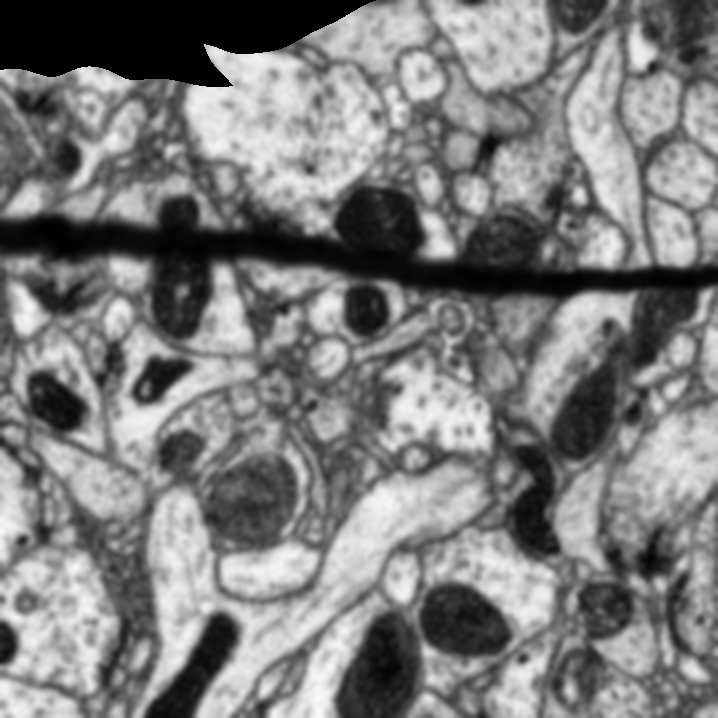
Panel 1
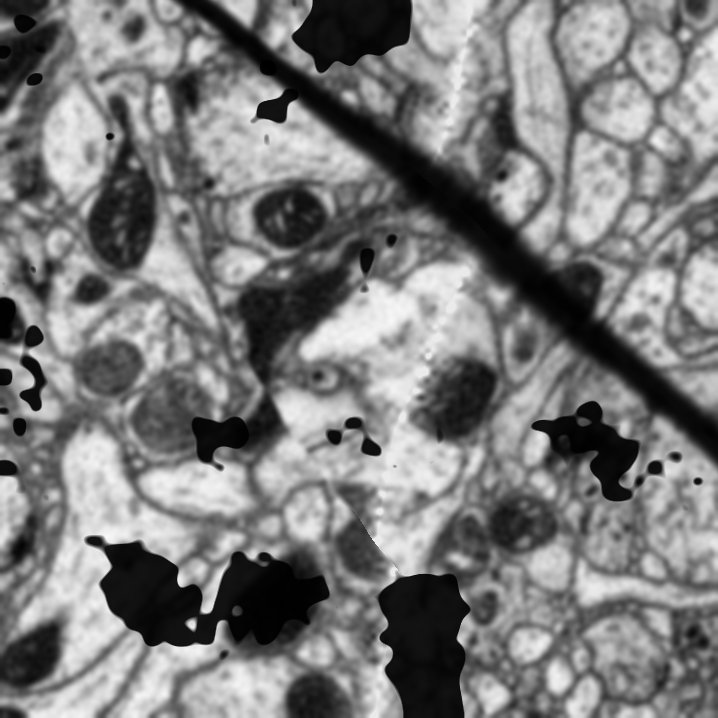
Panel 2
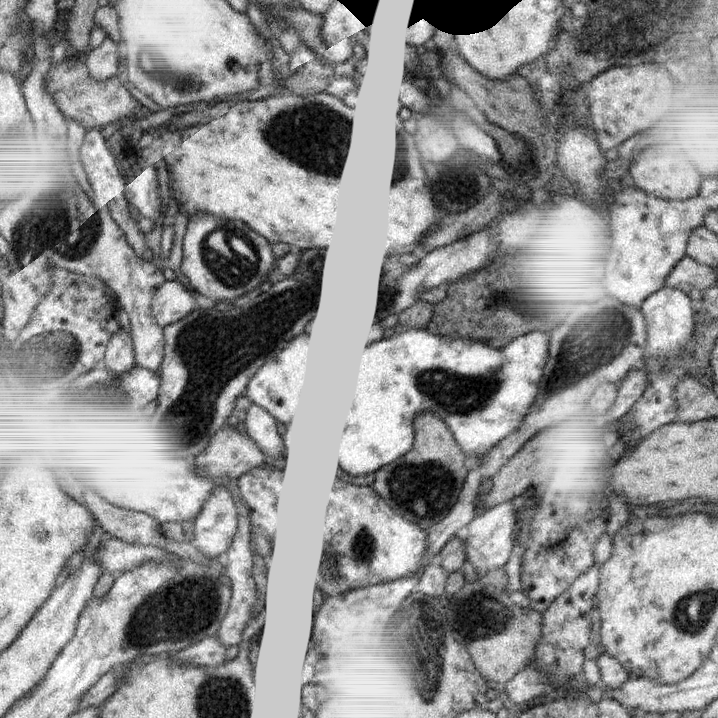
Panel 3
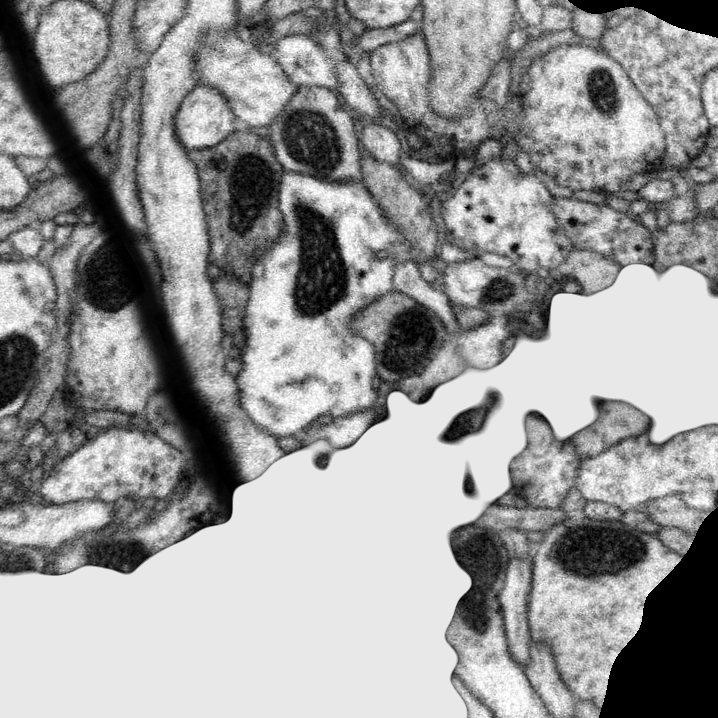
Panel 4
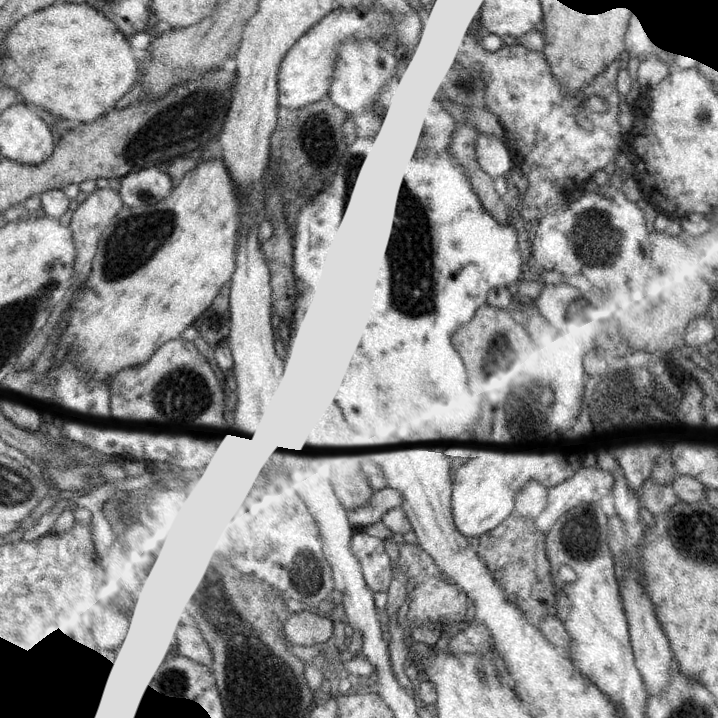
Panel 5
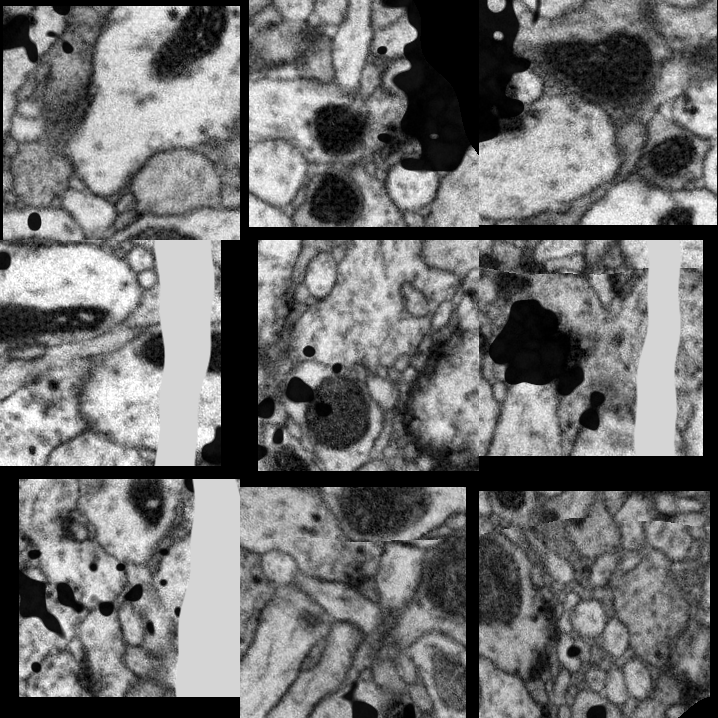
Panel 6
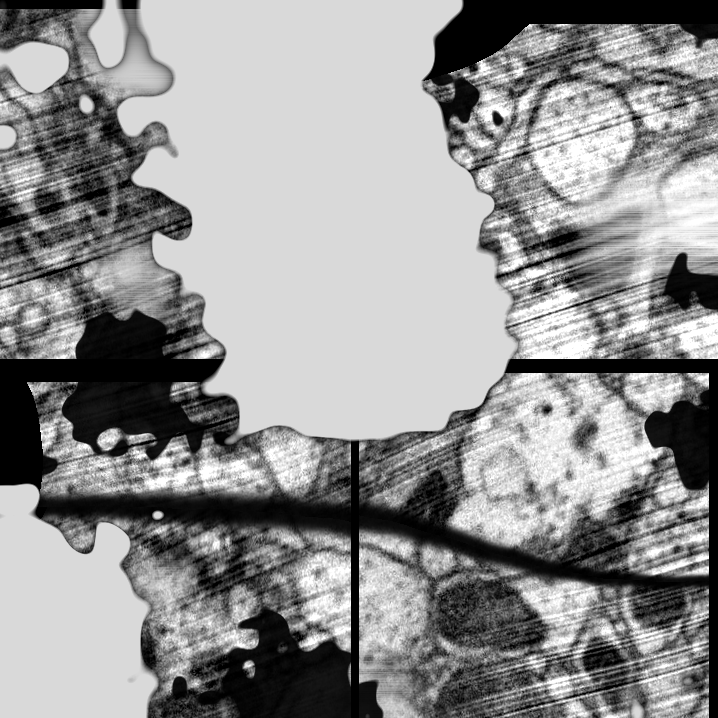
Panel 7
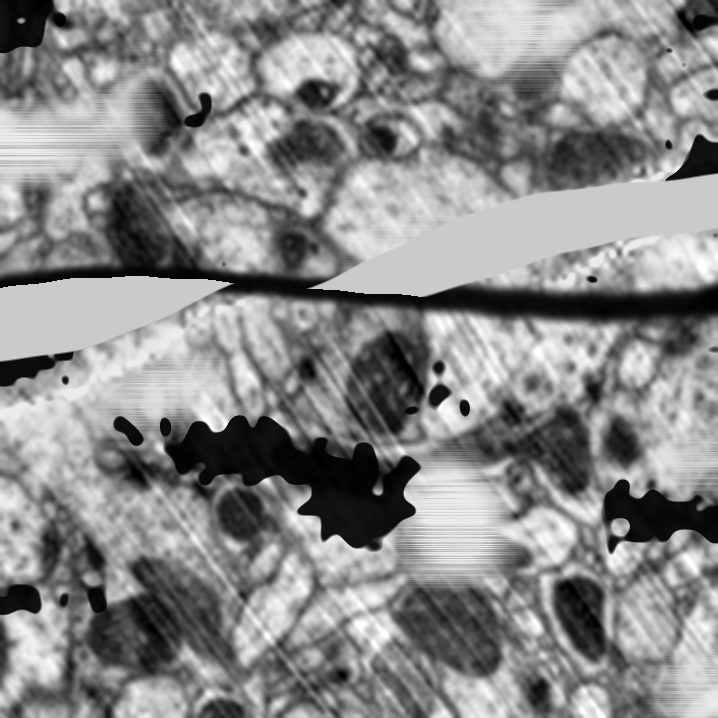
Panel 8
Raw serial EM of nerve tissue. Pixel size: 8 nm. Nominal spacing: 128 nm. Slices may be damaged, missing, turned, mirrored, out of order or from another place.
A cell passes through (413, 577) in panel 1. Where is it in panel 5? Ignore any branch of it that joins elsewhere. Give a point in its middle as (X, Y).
(531, 498)

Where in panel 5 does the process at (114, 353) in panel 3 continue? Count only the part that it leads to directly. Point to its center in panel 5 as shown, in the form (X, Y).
(382, 501)

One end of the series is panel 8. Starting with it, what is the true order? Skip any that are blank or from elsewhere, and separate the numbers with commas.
8, 7, 6, 5, 4, 3, 2, 1

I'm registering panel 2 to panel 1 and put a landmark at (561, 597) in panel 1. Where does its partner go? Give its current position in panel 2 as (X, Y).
(465, 470)

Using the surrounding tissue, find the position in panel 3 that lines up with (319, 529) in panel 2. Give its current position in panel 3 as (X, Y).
(236, 528)

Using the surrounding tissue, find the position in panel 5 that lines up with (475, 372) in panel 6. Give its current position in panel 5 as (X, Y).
(684, 119)

